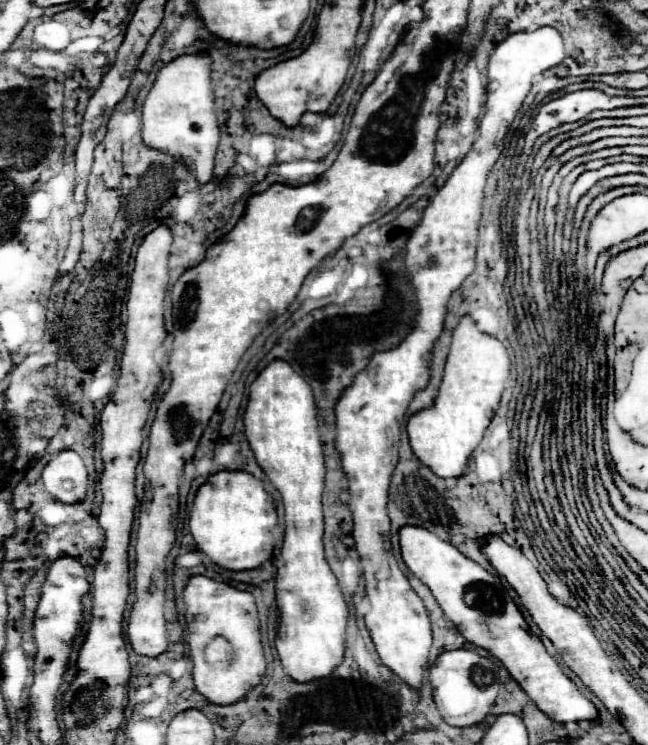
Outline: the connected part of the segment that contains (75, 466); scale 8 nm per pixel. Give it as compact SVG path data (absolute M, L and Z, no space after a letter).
M73 450L59 452L43 468L45 488L61 502L73 504L85 498L87 492L87 470L83 460Z

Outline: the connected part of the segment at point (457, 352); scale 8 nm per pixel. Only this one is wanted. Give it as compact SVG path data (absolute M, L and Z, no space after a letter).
M463 316L453 330L453 342L445 364L443 382L433 408L413 414L407 434L415 456L439 478L461 478L469 468L473 450L491 424L509 378L507 348L493 336L483 334L469 316Z

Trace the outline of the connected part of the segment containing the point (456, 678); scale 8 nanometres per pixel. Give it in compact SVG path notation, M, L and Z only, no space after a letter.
M465 648L443 652L429 668L429 680L437 710L449 726L473 726L483 722L497 698L499 688L495 682L495 664L489 658Z

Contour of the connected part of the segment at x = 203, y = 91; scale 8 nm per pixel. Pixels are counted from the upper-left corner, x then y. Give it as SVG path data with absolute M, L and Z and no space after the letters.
M205 54L179 56L165 64L143 104L143 142L185 164L199 184L213 178L213 158L219 144L219 126L213 112L213 86L209 76L211 58Z

